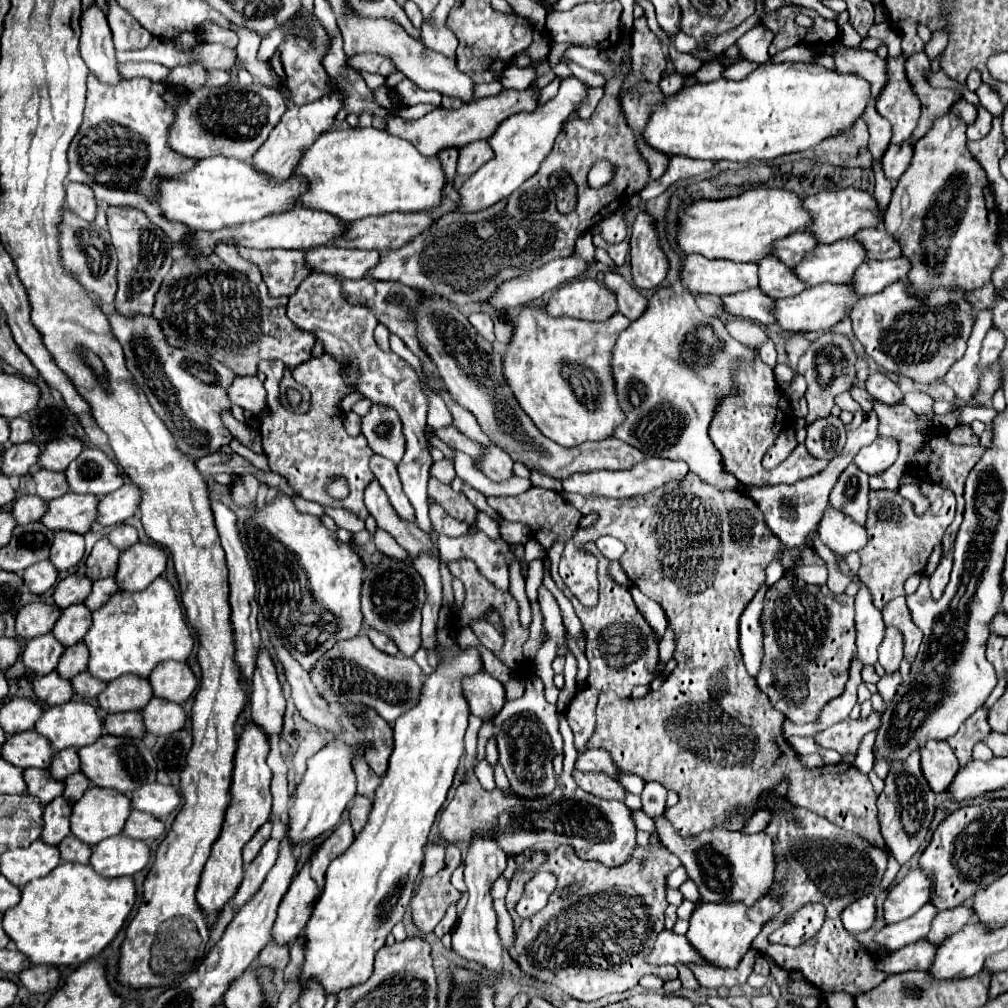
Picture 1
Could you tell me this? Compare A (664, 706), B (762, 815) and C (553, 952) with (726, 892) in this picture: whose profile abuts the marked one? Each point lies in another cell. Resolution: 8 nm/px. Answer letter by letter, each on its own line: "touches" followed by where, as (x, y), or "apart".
A: touches (699, 832)
B: touches (750, 833)
C: touches (673, 853)

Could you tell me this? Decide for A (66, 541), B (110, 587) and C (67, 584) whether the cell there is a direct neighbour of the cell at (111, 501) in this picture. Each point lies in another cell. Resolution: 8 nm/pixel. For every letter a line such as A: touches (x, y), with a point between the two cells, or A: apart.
A: apart
B: apart
C: apart

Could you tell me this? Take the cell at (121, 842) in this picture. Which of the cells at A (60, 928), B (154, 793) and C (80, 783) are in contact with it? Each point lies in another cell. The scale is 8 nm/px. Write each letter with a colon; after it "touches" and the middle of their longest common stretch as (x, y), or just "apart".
A: touches (107, 876)
B: apart
C: apart

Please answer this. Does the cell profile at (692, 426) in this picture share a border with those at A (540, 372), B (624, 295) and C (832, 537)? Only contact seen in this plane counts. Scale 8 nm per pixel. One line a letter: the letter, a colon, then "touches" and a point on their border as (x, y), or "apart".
A: touches (613, 380)
B: touches (643, 312)
C: apart

